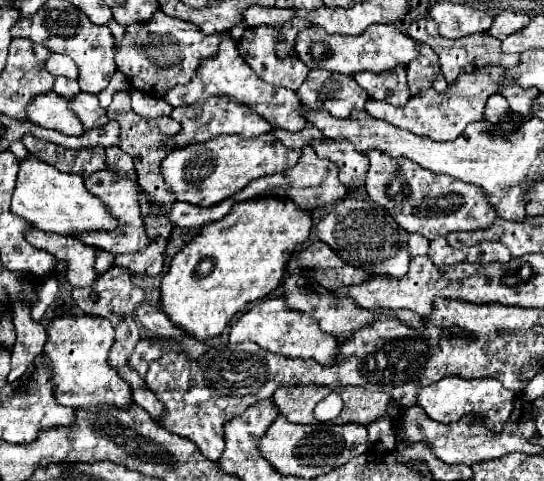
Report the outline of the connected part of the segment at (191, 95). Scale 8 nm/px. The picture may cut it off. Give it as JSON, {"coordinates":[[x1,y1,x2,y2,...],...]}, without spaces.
{"coordinates":[[224,37,218,45,218,51,212,57,202,59,200,67,196,69,194,77,190,79,190,83,174,87,172,91,166,93,166,101,172,107,178,105,188,105,188,103,196,103,200,99,212,97,212,95,228,95,238,99,240,103,244,103,246,107,252,107,252,111,264,115,264,119,274,127,274,129,286,129,286,131,302,131,304,129,304,119,300,119,300,111,296,111,296,107,300,107,298,95,294,91,288,91,284,87,272,87,270,83,264,83,248,65,246,61,240,57,240,51,236,47,236,41,232,37]]}

